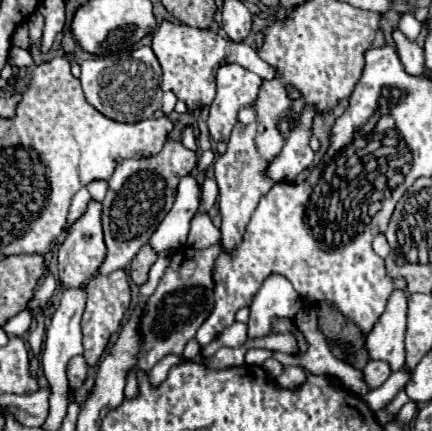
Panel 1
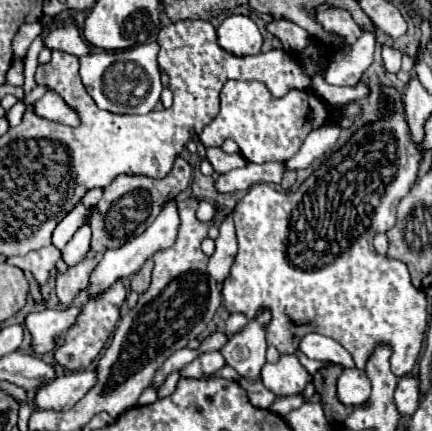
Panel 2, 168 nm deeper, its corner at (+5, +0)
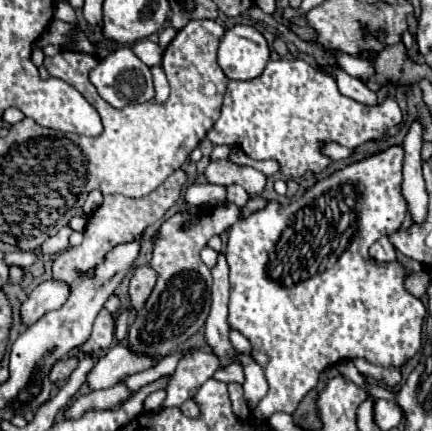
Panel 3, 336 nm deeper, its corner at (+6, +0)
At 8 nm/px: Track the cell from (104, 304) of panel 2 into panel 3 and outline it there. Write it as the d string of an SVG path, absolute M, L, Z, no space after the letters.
M112 295L106 305L102 307L102 311L98 313L96 321L94 321L94 329L92 335L88 337L88 341L84 341L78 351L84 355L100 355L106 349L110 349L112 339L114 339L114 315L120 307L120 299L116 295Z

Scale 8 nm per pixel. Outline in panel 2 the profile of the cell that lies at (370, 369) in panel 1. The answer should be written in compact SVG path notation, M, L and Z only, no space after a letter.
M343 369L337 383L337 399L343 405L363 405L371 395L371 381L361 369Z

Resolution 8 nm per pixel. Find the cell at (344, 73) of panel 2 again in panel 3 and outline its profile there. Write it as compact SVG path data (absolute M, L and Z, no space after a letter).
M278 59L270 61L260 77L252 81L230 81L224 93L224 105L220 119L212 125L212 129L206 133L206 139L212 145L238 145L248 157L252 159L276 159L282 165L282 173L286 177L300 177L306 171L318 173L328 167L330 159L320 155L318 147L324 141L336 141L340 145L346 145L348 149L354 149L370 139L380 139L390 127L398 125L402 119L402 111L396 103L396 97L392 95L394 89L386 89L388 97L374 107L368 105L352 105L352 99L338 93L336 81L330 75L324 75L316 71L312 65L308 65L302 59Z

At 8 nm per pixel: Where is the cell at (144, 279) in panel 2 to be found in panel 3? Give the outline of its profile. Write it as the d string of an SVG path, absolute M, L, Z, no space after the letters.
M136 267L134 275L130 279L130 303L134 309L140 309L146 303L146 297L150 295L150 289L154 289L156 273L152 267Z

